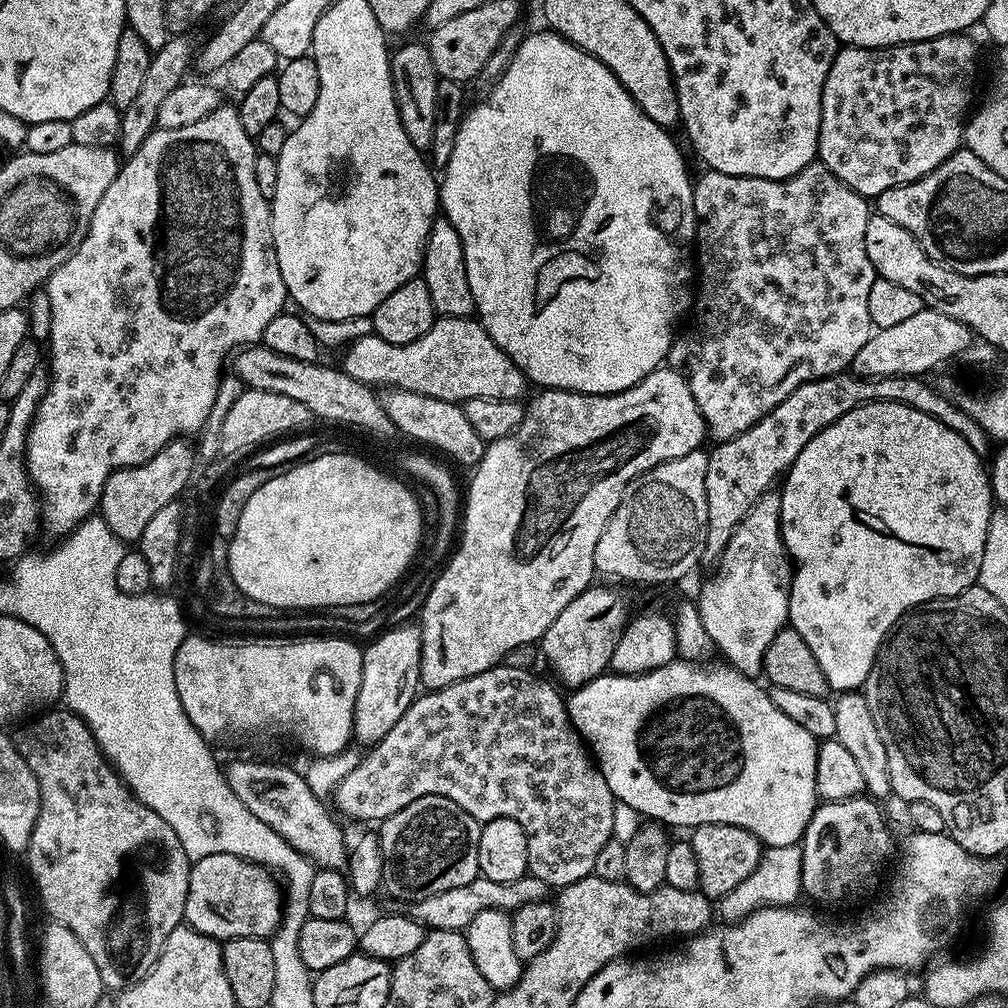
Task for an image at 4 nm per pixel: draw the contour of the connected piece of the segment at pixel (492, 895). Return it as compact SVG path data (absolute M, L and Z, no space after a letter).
M525 874L514 882L490 882L490 878L479 875L474 882L466 882L466 886L454 886L454 890L442 890L442 894L430 894L430 898L415 901L411 905L410 915L428 930L464 932L480 912L498 910L511 914L522 906L545 899L549 892L548 884L531 874Z

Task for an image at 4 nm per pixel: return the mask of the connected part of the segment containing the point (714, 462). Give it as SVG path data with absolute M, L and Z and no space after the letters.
M845 370L839 372L837 376L827 376L821 380L806 382L802 386L798 386L798 390L794 390L794 394L790 394L790 398L778 402L778 406L774 406L774 410L770 410L770 414L766 414L761 420L754 422L754 426L750 426L750 430L729 440L719 441L715 445L716 449L711 449L708 452L708 465L706 466L708 529L706 530L706 546L703 548L705 557L719 558L723 554L736 527L743 522L749 510L775 485L772 483L775 482L776 476L778 480L787 473L798 458L798 454L802 454L802 446L806 446L806 442L810 442L810 438L814 438L814 434L818 434L834 422L838 422L838 418L842 418L842 414L863 404L898 402L902 406L922 410L922 414L930 414L934 418L938 418L938 422L950 426L950 430L962 434L962 438L966 438L966 442L970 442L970 450L974 450L974 454L978 454L982 458L987 457L990 441L986 430L982 430L982 426L978 426L978 422L974 422L974 418L970 418L970 414L963 412L953 400L947 400L933 385L931 388L926 381L927 379L918 376L857 376L855 372Z

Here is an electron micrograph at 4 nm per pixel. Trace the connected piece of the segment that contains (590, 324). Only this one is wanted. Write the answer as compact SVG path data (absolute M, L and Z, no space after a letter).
M529 31L518 46L513 60L499 81L491 86L489 96L469 107L460 119L452 151L447 153L444 180L438 184L438 204L443 219L458 230L466 258L470 294L474 294L475 315L490 338L522 370L529 385L537 389L557 388L563 392L581 392L605 396L626 390L646 374L661 367L672 350L672 324L676 324L694 304L694 214L693 177L688 177L684 156L671 140L669 129L658 126L634 102L634 98L618 82L618 78L598 58L574 46L557 32Z

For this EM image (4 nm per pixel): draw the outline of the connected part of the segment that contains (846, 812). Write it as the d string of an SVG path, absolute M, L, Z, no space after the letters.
M861 794L817 807L800 841L802 892L820 904L844 904L860 896L880 876L892 856L892 836L875 799Z

